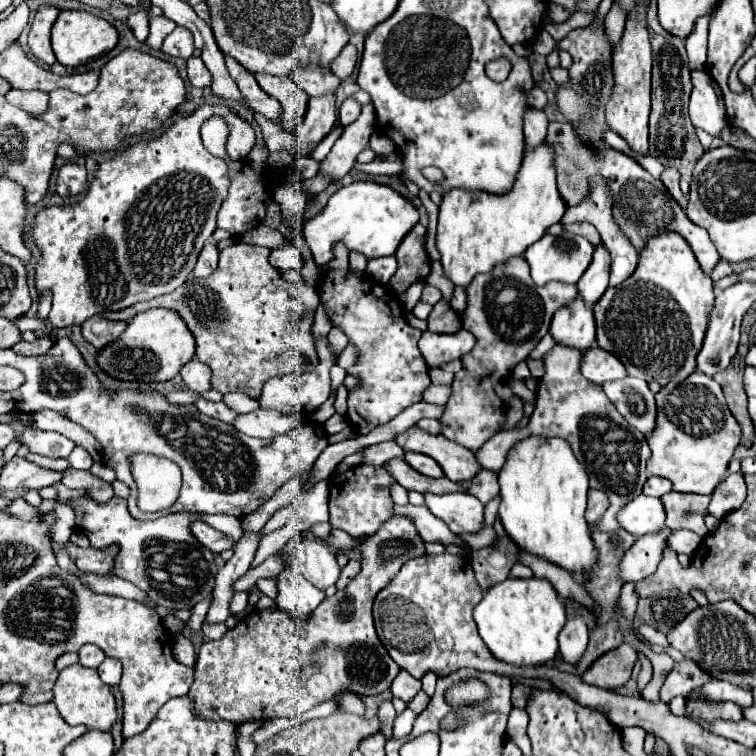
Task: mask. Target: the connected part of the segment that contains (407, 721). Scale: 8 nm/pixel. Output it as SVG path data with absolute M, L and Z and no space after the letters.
M404 709L404 713L400 713L394 721L394 737L404 737L412 731L412 723L416 719L416 713L410 709Z

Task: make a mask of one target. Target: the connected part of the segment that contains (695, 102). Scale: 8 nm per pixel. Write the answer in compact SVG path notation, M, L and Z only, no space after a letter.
M696 69L692 71L692 85L694 89L692 89L690 107L688 107L692 125L706 131L714 139L718 139L722 129L728 123L726 123L724 103L720 103L720 97L716 91L716 83L704 69Z

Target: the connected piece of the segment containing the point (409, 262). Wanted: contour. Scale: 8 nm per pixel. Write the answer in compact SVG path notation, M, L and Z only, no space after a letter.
M416 223L406 235L406 239L402 239L402 243L398 245L398 271L390 279L390 287L398 295L402 295L412 283L426 279L426 275L430 273L430 261L424 251L424 235L426 229Z

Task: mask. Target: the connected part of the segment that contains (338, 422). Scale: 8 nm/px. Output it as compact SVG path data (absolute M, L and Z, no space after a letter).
M332 415L326 423L324 423L324 429L328 435L334 435L334 433L340 433L344 427L348 427L348 419L344 415Z

